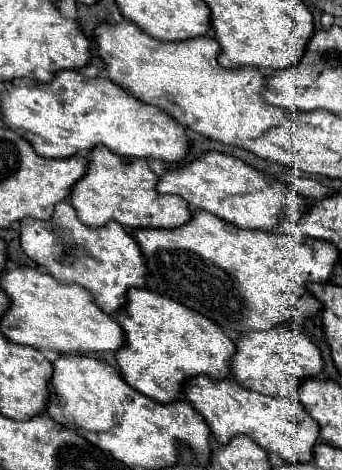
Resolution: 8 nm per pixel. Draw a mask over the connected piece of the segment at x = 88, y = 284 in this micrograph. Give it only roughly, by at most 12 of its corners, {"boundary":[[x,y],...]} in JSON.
{"boundary":[[70,202],[20,226],[30,260],[90,290],[106,314],[146,288],[146,260],[118,224],[86,228]]}

